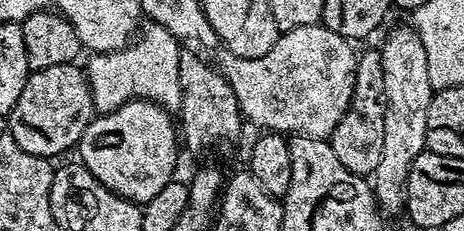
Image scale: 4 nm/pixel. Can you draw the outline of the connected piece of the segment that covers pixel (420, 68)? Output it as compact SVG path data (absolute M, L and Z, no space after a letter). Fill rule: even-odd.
M413 27L394 28L380 47L384 72L384 146L380 150L380 162L372 173L372 193L383 213L399 212L404 208L404 193L408 170L421 152L427 151L426 127L428 106L435 89L430 87L428 66L424 48Z

